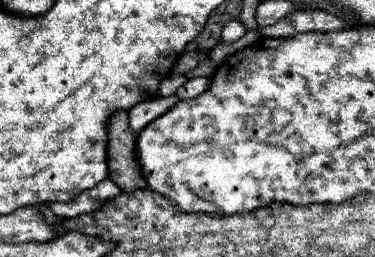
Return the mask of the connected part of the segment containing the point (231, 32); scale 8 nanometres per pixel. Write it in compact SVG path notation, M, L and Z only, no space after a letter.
M231 20L221 32L221 40L227 43L232 43L239 40L239 38L243 38L245 32L247 32L247 30L245 30L245 26L241 26L241 22Z

